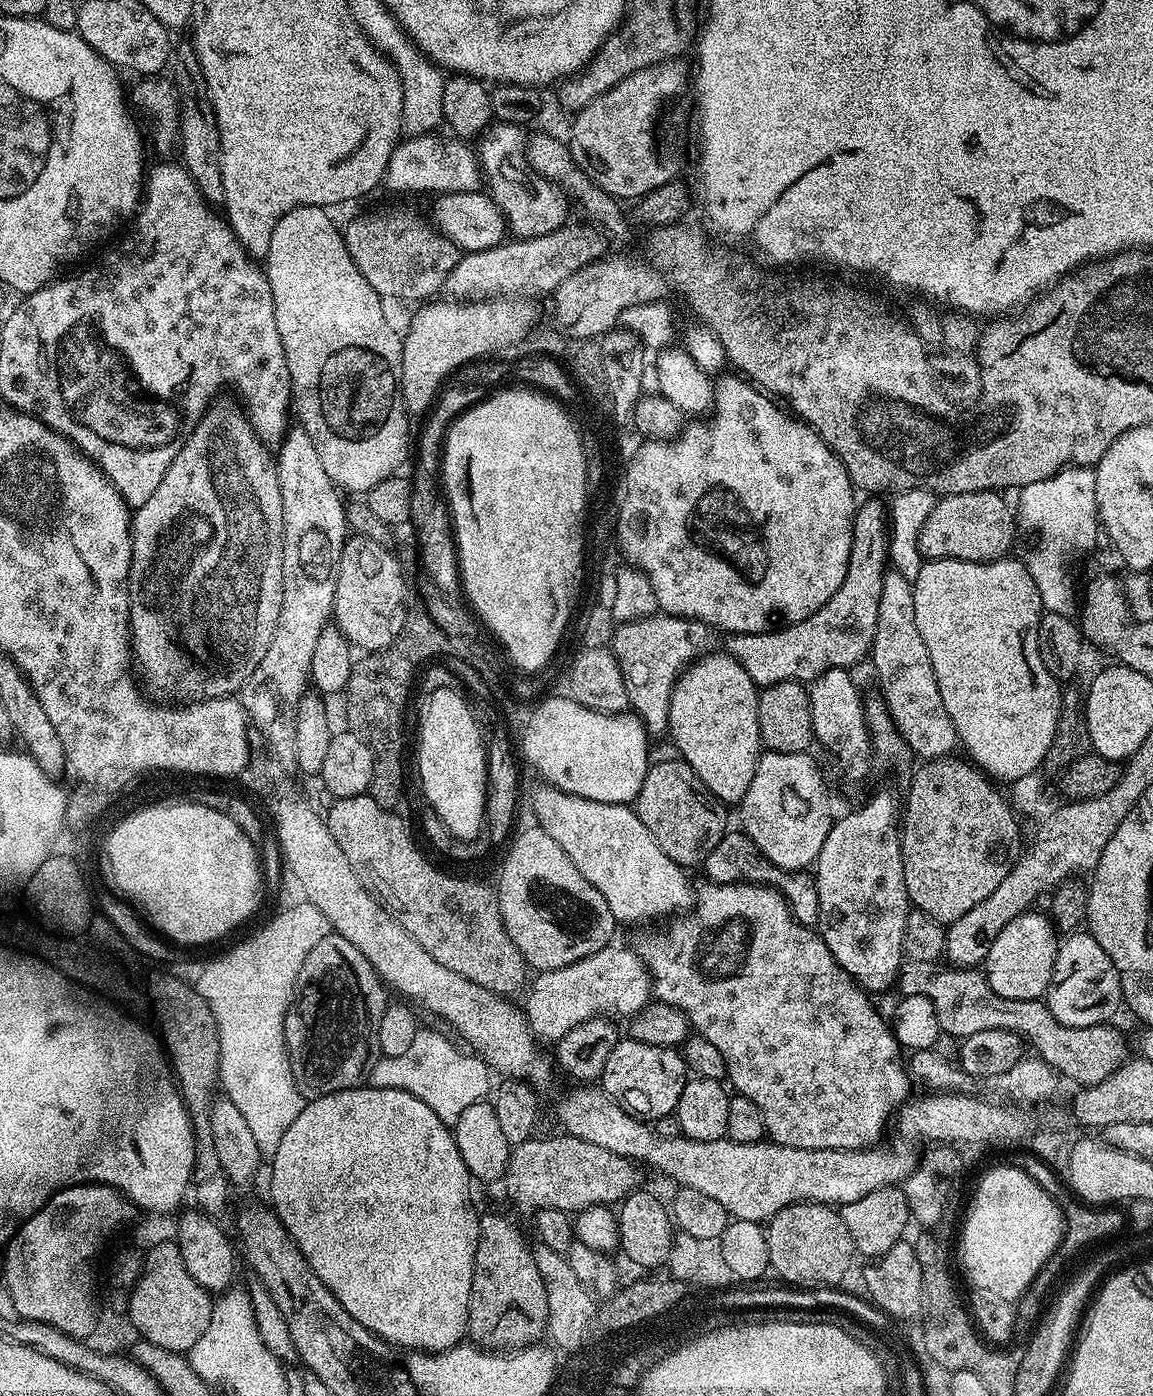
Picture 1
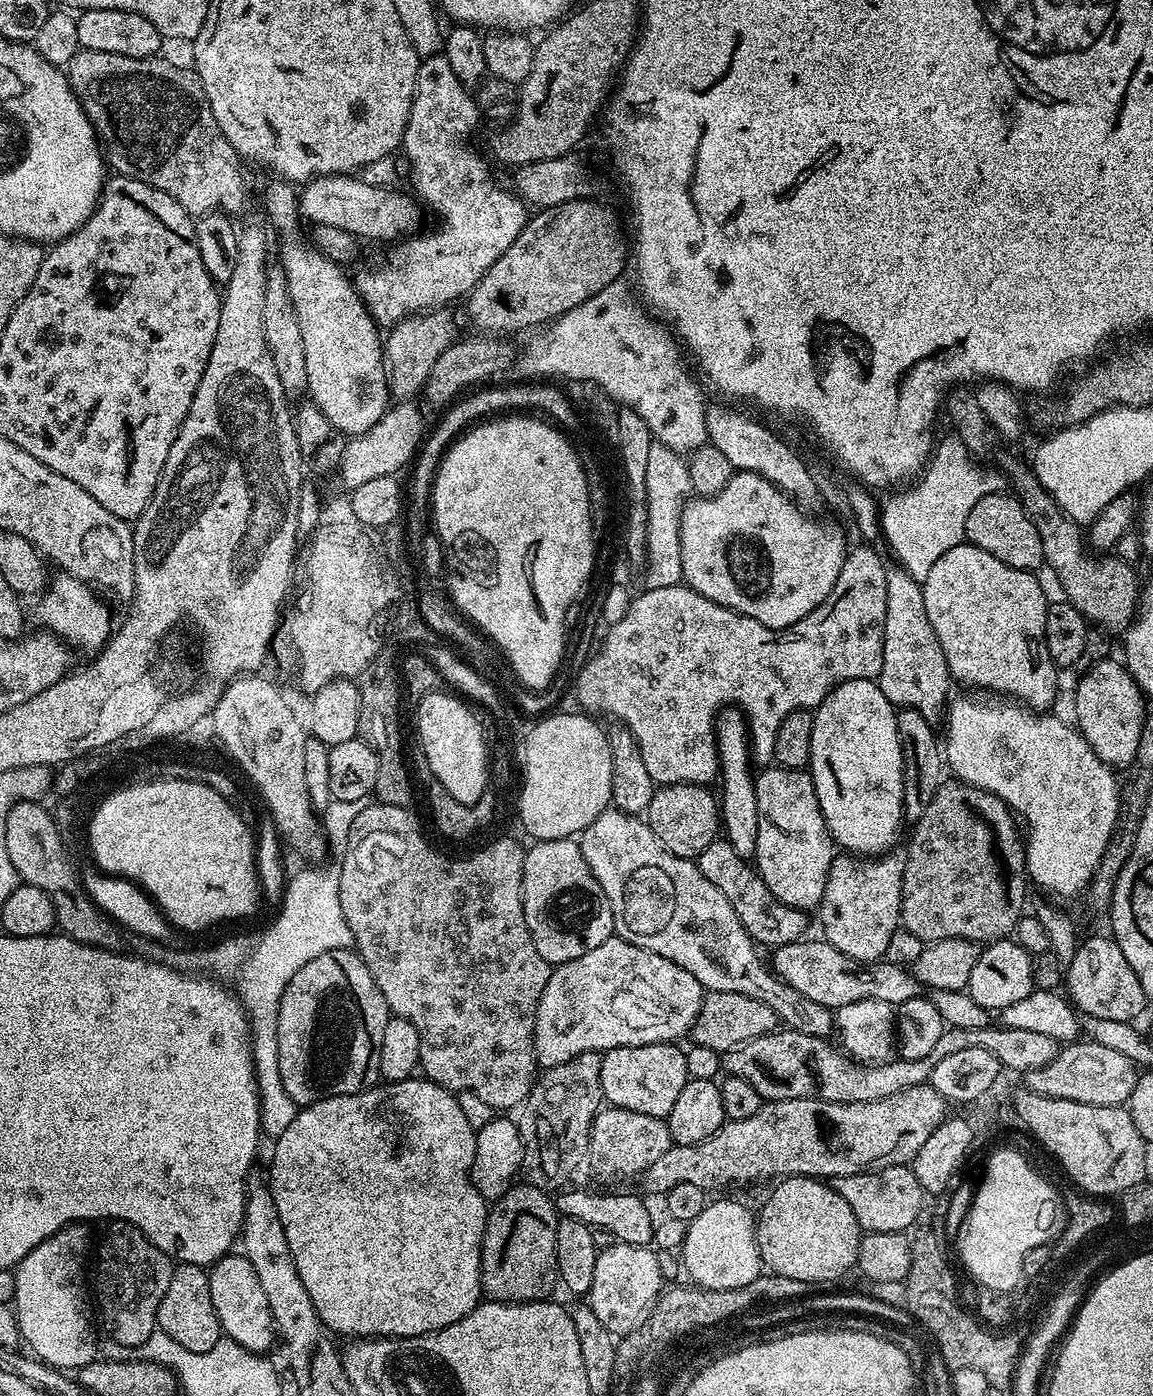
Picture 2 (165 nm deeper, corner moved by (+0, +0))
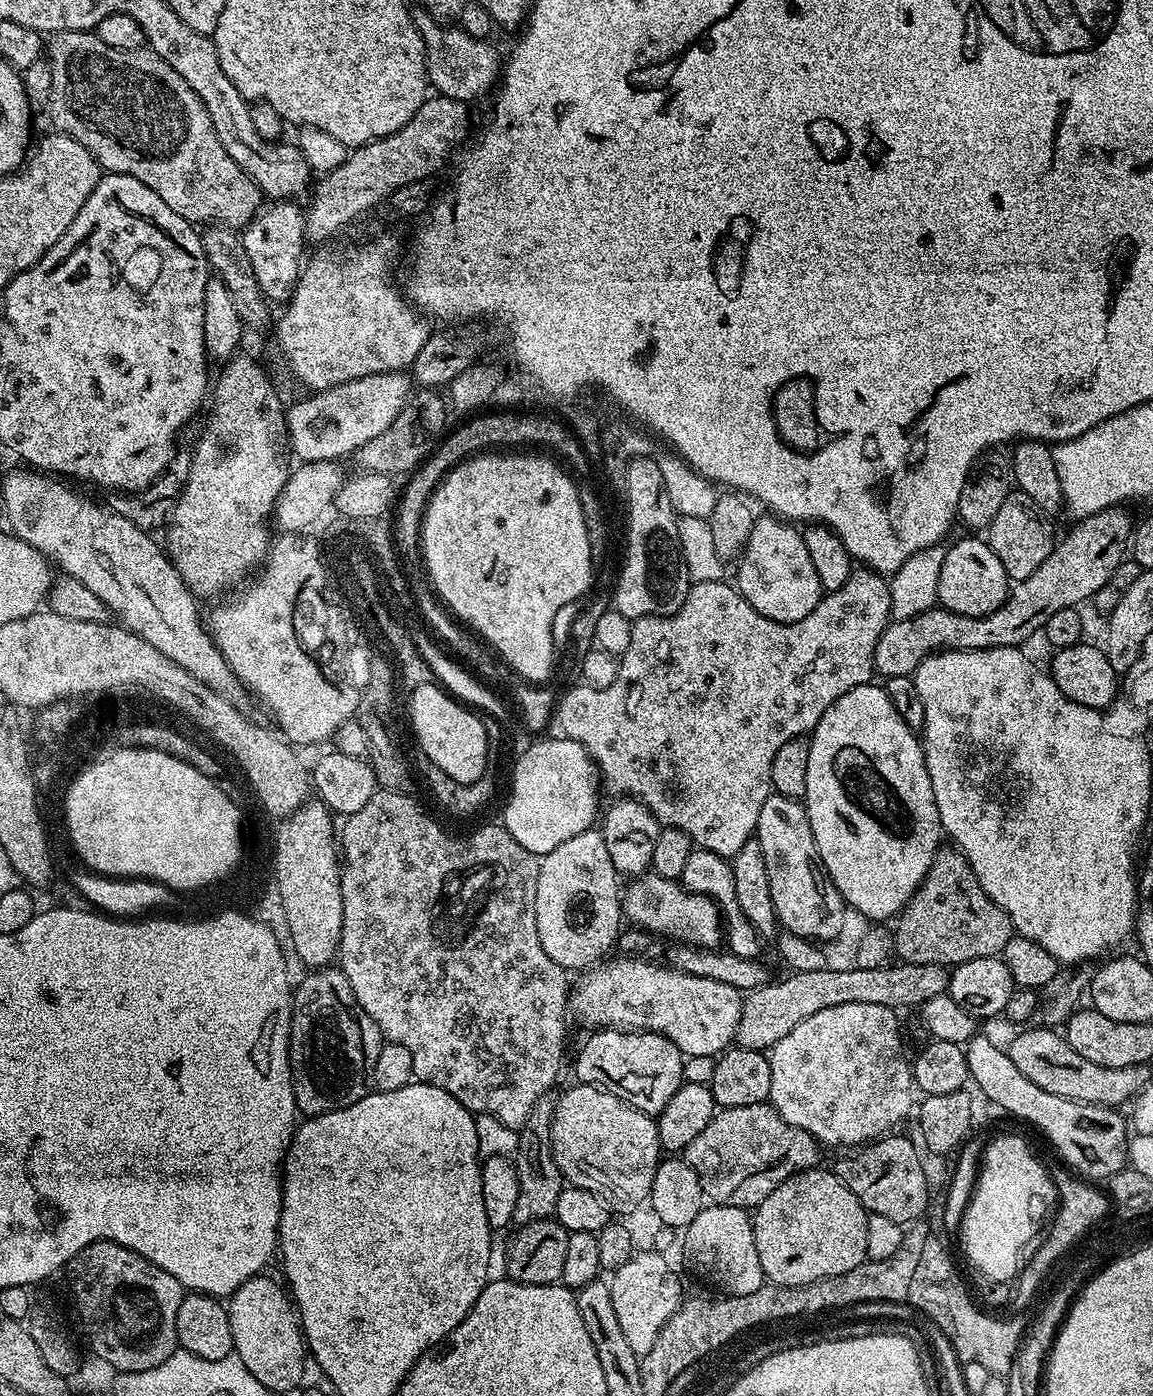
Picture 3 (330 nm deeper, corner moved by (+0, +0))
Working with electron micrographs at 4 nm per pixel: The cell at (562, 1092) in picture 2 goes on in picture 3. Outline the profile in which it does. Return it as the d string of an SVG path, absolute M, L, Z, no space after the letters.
M545 1098L537 1102L530 1110L523 1128L519 1129L520 1145L514 1154L516 1177L520 1193L514 1206L514 1221L517 1225L528 1224L532 1220L546 1220L556 1215L558 1194L566 1187L566 1181L560 1175L558 1166L552 1160L552 1113L554 1104Z

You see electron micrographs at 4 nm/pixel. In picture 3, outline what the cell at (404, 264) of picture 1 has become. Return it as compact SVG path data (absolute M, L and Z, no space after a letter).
M95 31L58 32L47 41L46 59L52 65L54 74L52 93L46 105L47 111L52 111L52 124L56 127L53 129L57 133L74 138L74 142L86 146L86 150L90 150L90 154L94 154L94 158L105 173L117 172L138 178L138 182L142 182L142 186L150 186L150 190L154 190L158 194L158 198L162 198L162 202L166 202L166 206L170 206L170 210L174 210L174 214L186 218L193 226L204 224L203 226L223 226L233 230L242 230L253 220L261 207L260 187L244 173L242 166L238 166L238 162L234 162L234 158L230 158L230 154L226 154L226 146L222 146L222 142L218 142L218 134L210 122L210 114L206 114L206 106L202 106L198 94L194 94L194 90L190 90L190 86L186 86L186 82L182 82L182 74L178 74L178 70L174 70L165 60L158 58L158 54L154 54L151 50L135 52L114 50L114 46L106 46L106 42L102 42L102 38L98 38Z

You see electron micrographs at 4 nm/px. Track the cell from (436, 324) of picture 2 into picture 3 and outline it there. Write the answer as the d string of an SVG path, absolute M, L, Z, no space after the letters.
M383 372L364 375L362 378L339 383L338 386L315 391L285 411L289 447L298 460L340 460L353 455L358 449L382 434L386 427L409 403L412 389L411 377L404 372Z

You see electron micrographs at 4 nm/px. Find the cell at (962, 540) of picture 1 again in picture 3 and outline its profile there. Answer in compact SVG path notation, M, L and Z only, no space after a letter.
M1013 490L1002 502L998 514L994 514L994 522L986 529L986 543L998 554L1002 566L1006 570L1009 581L1015 582L1030 578L1046 558L1050 558L1054 545L1058 540L1058 532L1052 529L1049 517L1024 492Z

